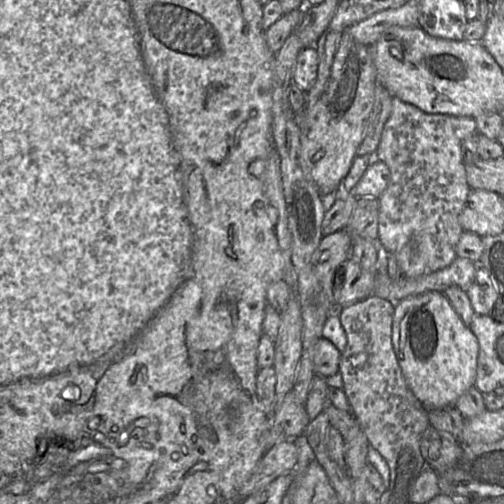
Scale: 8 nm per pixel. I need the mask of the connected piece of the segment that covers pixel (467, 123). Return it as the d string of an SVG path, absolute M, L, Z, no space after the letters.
M392 98L392 111L389 119L384 125L380 144L376 150L376 158L384 162L390 170L390 181L385 191L377 198L379 201L379 218L378 218L378 238L381 246L386 252L395 255L401 274L405 277L418 277L428 274L450 265L457 257L456 245L461 234L464 232L460 223L459 216L465 207L468 194L471 187L467 183L465 161L463 155L462 142L468 136L477 134L477 127L474 118L466 116L453 116L446 114L429 114L425 113L414 105L405 103L400 99Z

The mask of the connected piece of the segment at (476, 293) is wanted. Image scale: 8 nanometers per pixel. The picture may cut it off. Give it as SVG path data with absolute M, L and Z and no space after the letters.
M476 265L474 281L466 291L475 313L491 313L499 293L486 268Z

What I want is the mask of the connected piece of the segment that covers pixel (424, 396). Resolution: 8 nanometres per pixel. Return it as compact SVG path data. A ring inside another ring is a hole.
M428 291L395 304L392 344L408 387L428 410L455 406L457 399L474 386L478 340L444 293Z

